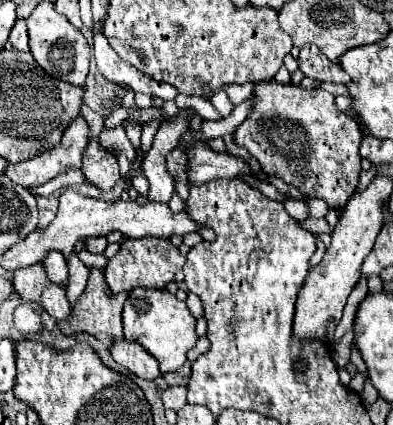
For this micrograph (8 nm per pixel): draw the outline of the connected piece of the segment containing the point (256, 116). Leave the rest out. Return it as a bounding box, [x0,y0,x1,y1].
[233,79,361,209]

